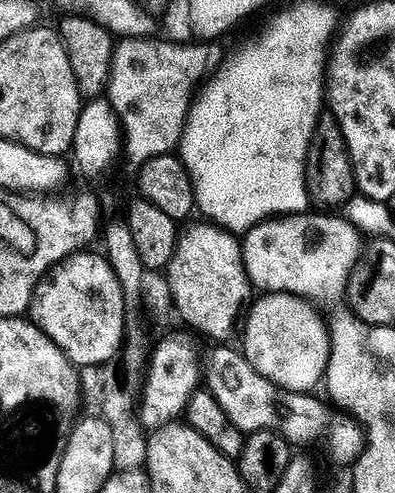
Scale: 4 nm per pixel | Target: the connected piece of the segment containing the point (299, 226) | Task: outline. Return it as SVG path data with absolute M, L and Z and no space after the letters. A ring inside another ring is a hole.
M312 213L294 216L278 216L258 223L242 238L244 267L250 284L264 294L288 293L304 296L307 289L306 275L323 275L327 281L337 280L343 287L350 271L345 257L354 243L360 242L360 234L346 218L335 219L327 215ZM303 227L314 227L318 242L305 248Z

